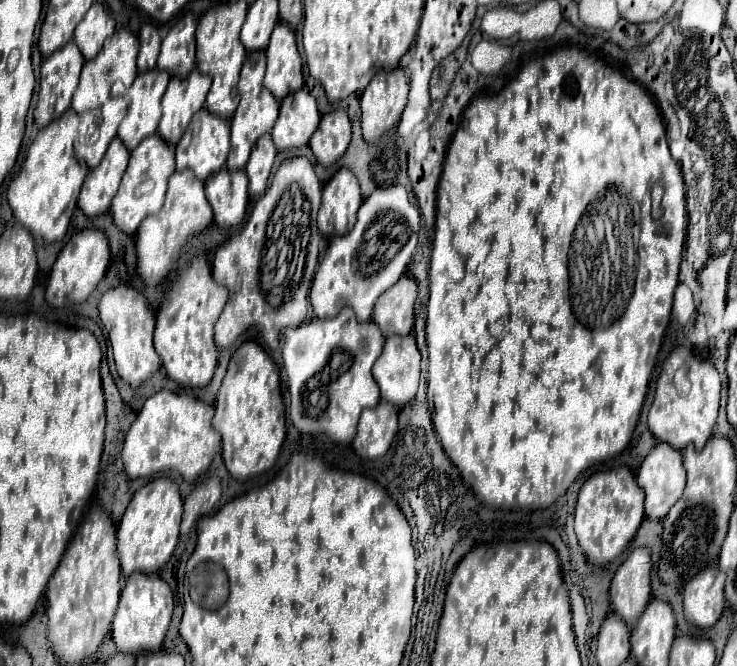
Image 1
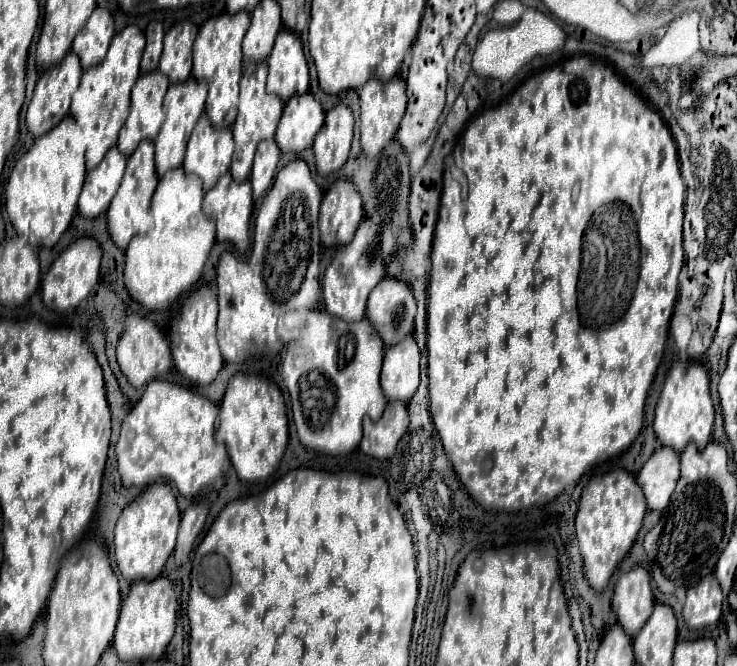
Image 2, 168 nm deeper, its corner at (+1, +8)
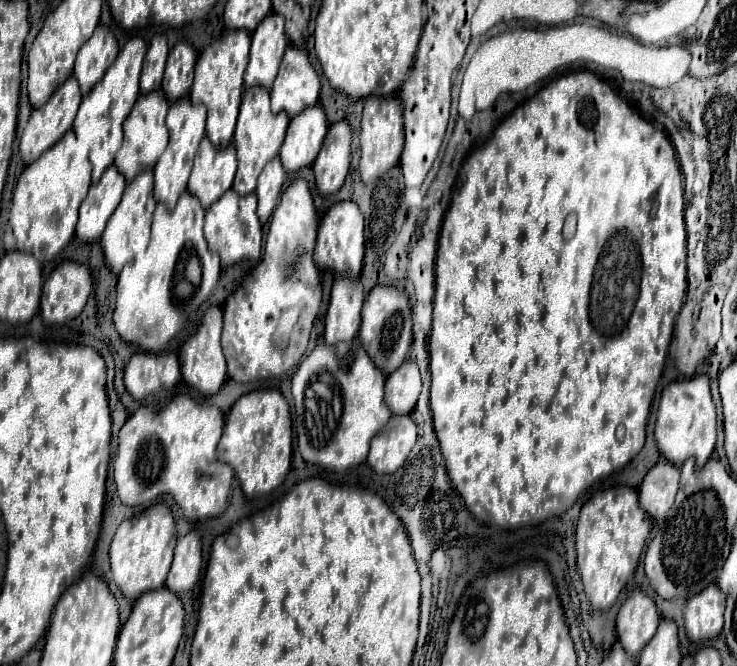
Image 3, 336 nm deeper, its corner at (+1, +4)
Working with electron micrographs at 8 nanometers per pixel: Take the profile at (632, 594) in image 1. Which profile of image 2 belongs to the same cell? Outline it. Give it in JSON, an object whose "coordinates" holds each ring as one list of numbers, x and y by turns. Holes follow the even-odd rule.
{"coordinates":[[637,565,631,571,623,573,613,591,611,603,619,625,635,637,653,613,653,593,651,593,651,579,649,573]]}

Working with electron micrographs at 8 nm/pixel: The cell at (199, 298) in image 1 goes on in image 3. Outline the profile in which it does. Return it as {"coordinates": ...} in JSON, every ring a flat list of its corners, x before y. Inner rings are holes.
{"coordinates":[[211,307,205,313,205,319,199,325,197,333,191,335,179,351,183,379,193,389,197,389,203,397,215,395,227,379,227,363,225,363,225,355,223,355,223,349,221,349,221,327,223,327,223,311,221,311,221,307]]}

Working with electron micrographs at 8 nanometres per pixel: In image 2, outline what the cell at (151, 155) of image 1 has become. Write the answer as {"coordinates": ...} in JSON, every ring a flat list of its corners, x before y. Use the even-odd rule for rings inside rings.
{"coordinates":[[141,141,139,147,133,151,133,155,127,159,127,169,123,175,123,181,107,209,107,225,109,225,109,233,113,237,113,241,125,249,127,243,131,241,133,235,137,233,145,233,145,229,149,229,151,225,151,197,155,193,155,187,159,183,159,175,155,169,155,155,153,155,155,147,153,141]]}

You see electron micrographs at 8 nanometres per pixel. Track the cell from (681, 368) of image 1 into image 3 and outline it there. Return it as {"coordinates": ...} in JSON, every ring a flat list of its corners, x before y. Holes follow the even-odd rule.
{"coordinates":[[707,375,675,381,663,389,657,411,655,441,659,453,675,467,681,467,689,457,695,457,697,469,701,469,705,461,709,461,717,441,717,413,715,413,715,403,711,399]]}

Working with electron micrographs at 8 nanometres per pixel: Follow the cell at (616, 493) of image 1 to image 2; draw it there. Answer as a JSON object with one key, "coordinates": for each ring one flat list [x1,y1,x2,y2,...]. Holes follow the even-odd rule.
{"coordinates":[[617,469,601,477,593,477,591,483,583,489,575,517,575,531,583,557,585,577,595,591,601,591,607,585,617,563,631,549,643,525,645,511,647,511,647,503,637,481,623,469]]}

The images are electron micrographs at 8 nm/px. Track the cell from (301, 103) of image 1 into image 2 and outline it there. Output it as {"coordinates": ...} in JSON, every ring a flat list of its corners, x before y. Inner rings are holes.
{"coordinates":[[311,93,293,95,283,109,275,141,283,153,299,153,313,145,313,137,323,127,325,113]]}

